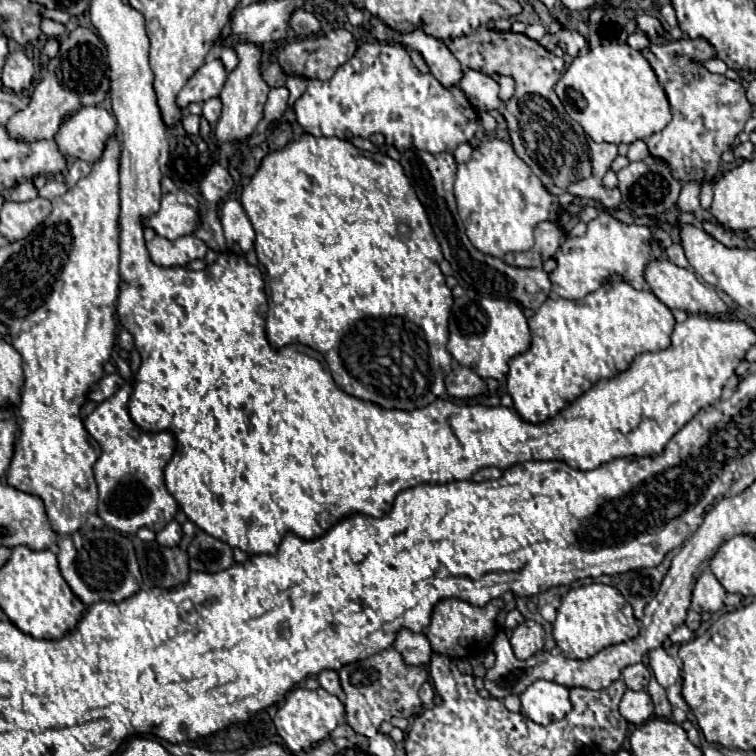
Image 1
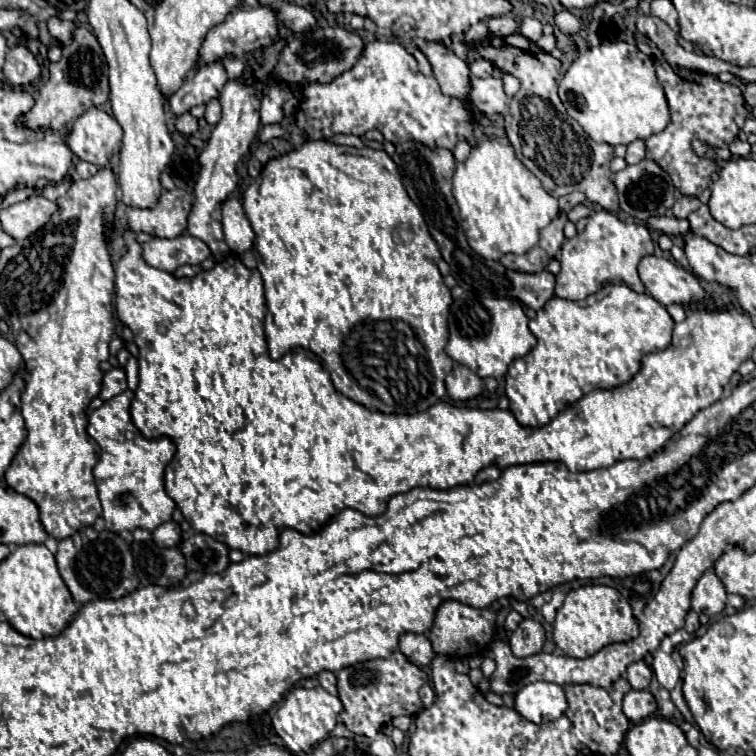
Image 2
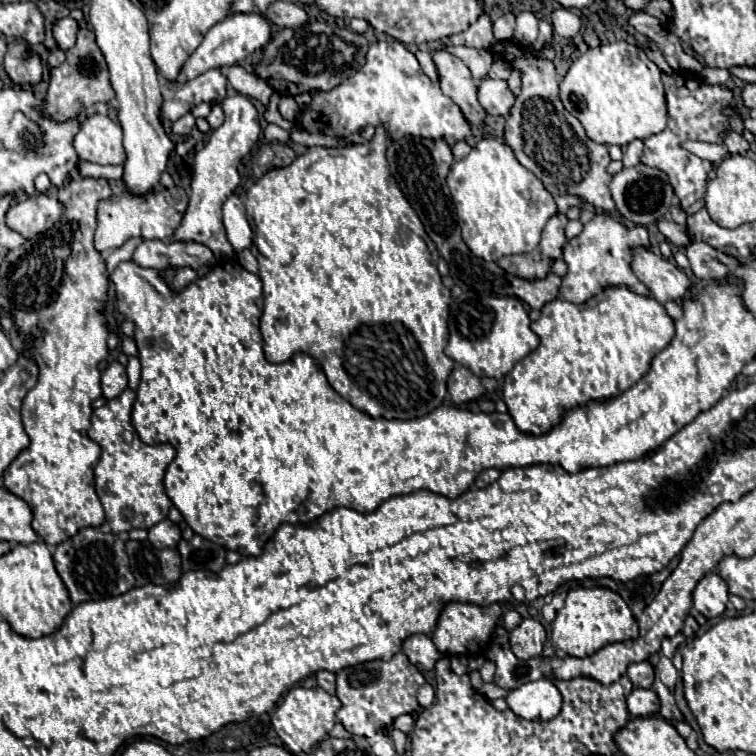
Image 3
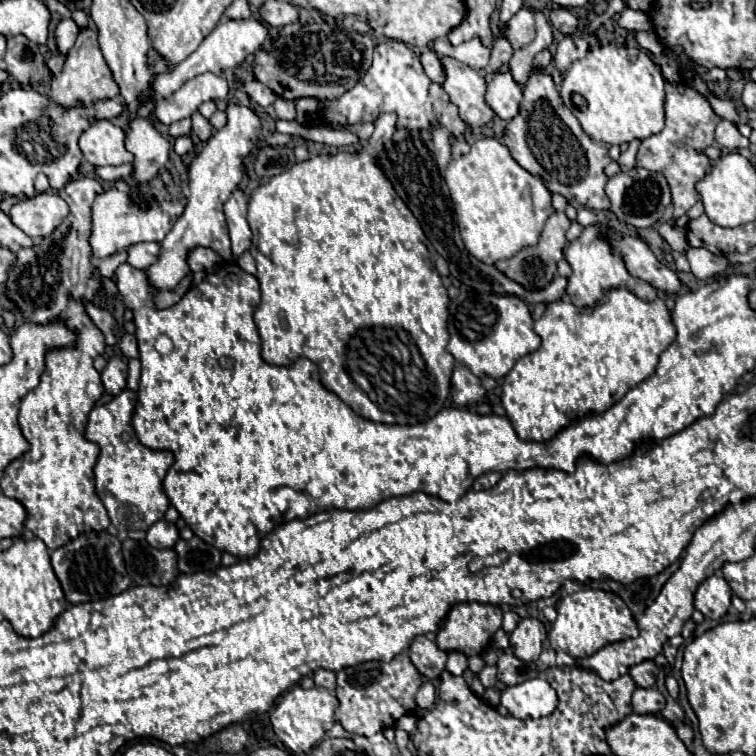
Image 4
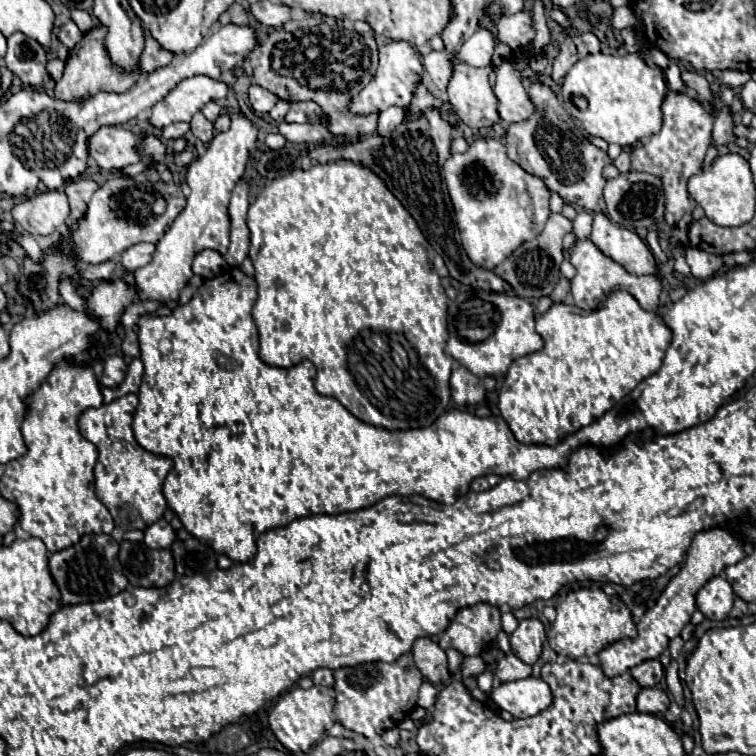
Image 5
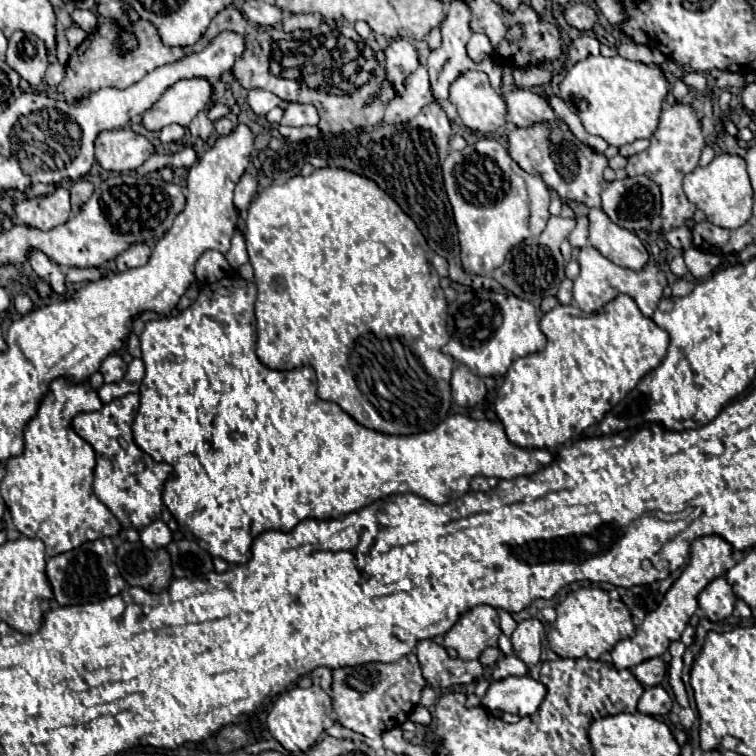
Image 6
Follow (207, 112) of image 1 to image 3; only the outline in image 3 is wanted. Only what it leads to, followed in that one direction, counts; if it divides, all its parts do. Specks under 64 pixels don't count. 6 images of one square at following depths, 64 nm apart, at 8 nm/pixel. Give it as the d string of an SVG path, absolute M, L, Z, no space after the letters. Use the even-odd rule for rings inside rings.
M212 104L212 110L210 110L210 114L206 116L206 120L208 120L210 128L218 128L218 126L224 122L224 112L222 112L220 104Z

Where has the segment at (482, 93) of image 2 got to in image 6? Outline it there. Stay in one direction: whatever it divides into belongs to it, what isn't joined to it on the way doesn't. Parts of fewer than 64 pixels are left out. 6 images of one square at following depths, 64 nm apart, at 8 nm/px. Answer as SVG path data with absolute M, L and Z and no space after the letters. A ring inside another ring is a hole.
M512 66L502 68L500 94L506 100L506 120L522 128L532 126L536 122L544 122L544 120L554 120L556 114L548 106L548 100L544 100L532 90L518 88L514 84L512 70L514 70Z

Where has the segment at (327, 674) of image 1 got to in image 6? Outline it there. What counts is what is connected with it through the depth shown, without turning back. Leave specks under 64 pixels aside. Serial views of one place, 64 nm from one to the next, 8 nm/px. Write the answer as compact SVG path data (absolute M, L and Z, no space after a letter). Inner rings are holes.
M316 668L312 670L312 682L314 684L320 684L324 690L330 690L330 684L332 684L332 670L330 668Z

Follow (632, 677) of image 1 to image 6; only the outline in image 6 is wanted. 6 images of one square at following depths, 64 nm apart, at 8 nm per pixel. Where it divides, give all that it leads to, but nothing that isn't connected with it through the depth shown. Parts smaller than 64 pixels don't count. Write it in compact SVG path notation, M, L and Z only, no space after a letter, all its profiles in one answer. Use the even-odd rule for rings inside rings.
M650 658L640 662L632 672L642 686L658 686L666 676L666 664L662 658Z

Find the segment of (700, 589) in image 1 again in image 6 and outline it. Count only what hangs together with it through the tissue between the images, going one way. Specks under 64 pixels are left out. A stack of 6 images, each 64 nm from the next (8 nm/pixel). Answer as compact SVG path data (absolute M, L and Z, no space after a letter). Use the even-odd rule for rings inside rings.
M714 578L700 594L698 594L698 606L704 612L704 616L712 622L724 620L734 610L736 596L732 592L732 586L726 582L726 578Z

